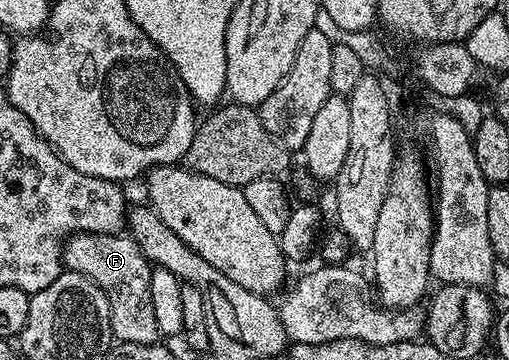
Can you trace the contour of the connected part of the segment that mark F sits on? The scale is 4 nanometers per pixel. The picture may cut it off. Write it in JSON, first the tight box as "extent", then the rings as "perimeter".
{"extent":[63,232,160,344],"perimeter":[[[76,232],[68,236],[63,245],[63,262],[68,269],[80,272],[98,284],[101,291],[106,292],[111,307],[111,334],[116,341],[125,344],[154,344],[160,339],[157,330],[157,318],[153,318],[153,298],[149,294],[149,278],[153,267],[145,258],[141,246],[130,234],[113,232]]]}

